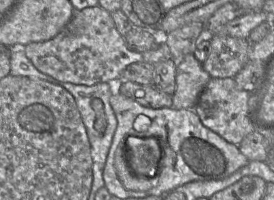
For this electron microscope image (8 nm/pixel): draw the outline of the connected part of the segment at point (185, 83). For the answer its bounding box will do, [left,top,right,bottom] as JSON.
[172,53,210,109]

